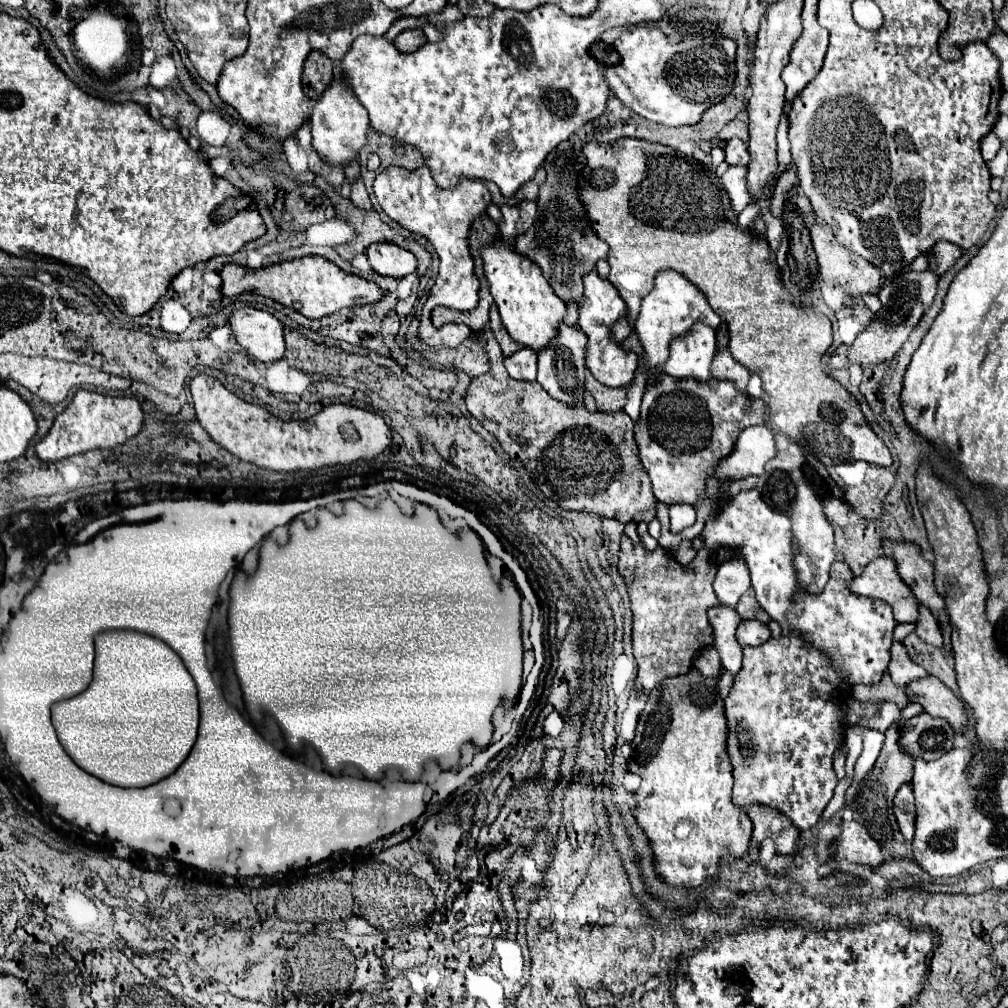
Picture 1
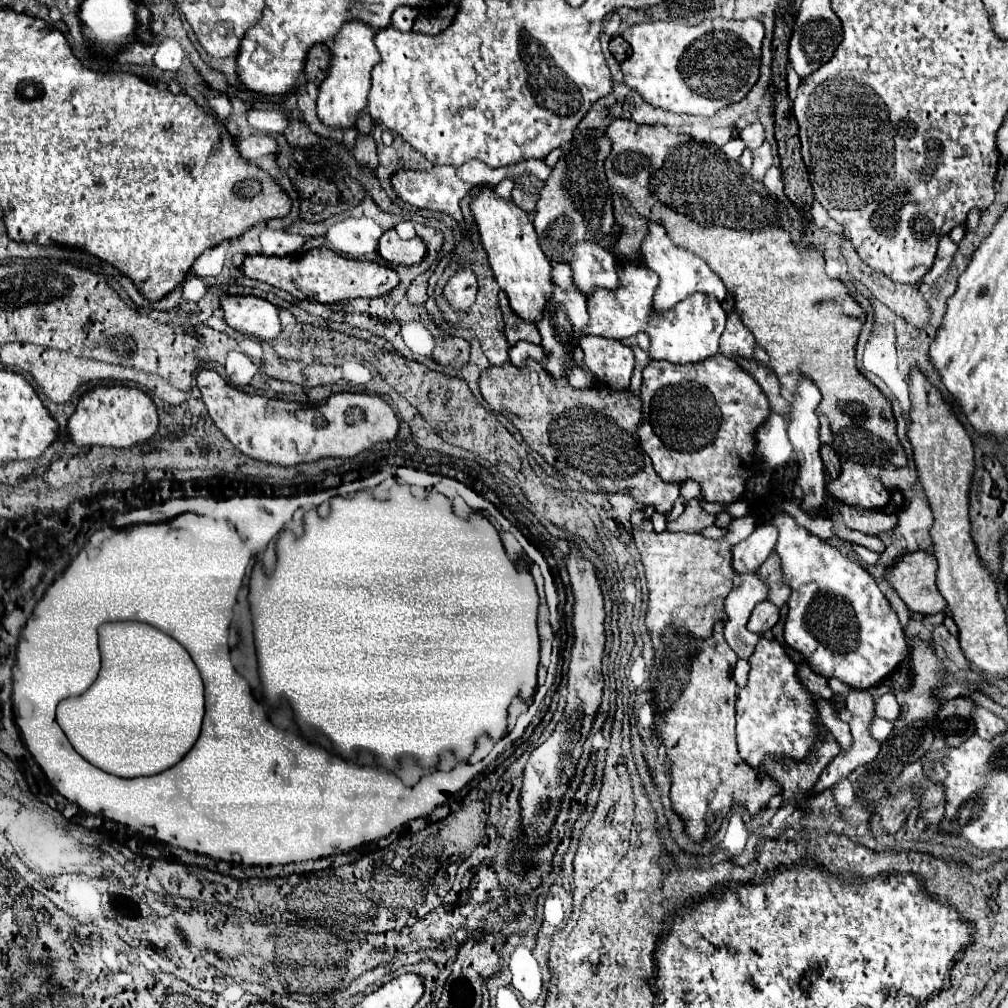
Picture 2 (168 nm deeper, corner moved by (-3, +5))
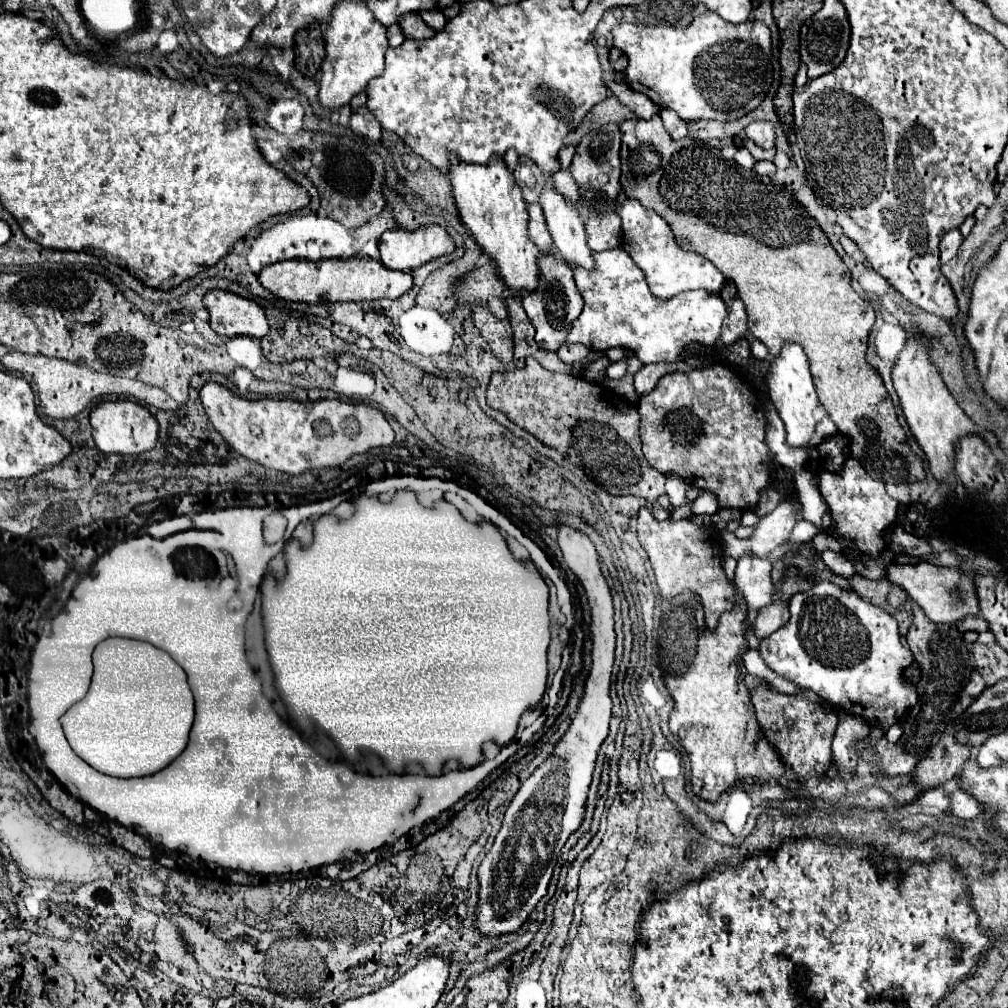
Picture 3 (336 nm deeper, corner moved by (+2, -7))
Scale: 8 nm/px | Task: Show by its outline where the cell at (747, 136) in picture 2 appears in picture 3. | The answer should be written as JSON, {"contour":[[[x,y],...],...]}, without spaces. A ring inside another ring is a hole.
{"contour":[[[754,121],[754,123],[750,123],[746,127],[746,135],[763,149],[773,148],[776,141],[776,131],[774,131],[774,125],[770,121]]]}

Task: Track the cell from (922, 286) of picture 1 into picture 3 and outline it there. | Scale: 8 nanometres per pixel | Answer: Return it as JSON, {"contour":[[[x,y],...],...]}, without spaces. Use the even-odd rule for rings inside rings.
{"contour":[[[952,229],[952,231],[948,231],[944,237],[942,237],[942,241],[940,241],[940,263],[944,265],[944,263],[948,263],[952,257],[956,257],[956,253],[958,253],[958,247],[962,245],[962,241],[964,241],[964,237],[962,237],[962,233],[960,233],[960,229]]]}

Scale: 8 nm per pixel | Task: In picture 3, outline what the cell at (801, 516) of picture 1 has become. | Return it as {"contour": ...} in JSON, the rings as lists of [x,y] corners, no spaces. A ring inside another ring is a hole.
{"contour":[[[784,343],[780,355],[772,359],[770,371],[772,371],[772,377],[768,379],[768,393],[770,393],[774,407],[778,409],[778,415],[782,417],[782,421],[786,425],[788,445],[808,447],[812,433],[814,433],[814,427],[816,427],[812,411],[818,403],[818,397],[816,397],[816,389],[814,389],[808,357],[806,357],[804,349],[796,343]]]}

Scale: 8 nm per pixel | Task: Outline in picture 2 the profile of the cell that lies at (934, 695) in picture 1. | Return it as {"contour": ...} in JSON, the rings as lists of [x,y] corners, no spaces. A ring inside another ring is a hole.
{"contour":[[[975,707],[975,711],[971,713],[971,719],[975,725],[975,735],[979,735],[981,739],[993,739],[995,735],[1007,729],[1007,723],[1001,717],[993,715],[983,707]]]}

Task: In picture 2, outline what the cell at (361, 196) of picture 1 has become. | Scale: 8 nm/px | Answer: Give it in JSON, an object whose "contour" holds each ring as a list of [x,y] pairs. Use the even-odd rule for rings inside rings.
{"contour":[[[371,135],[367,137],[357,137],[357,145],[353,151],[355,161],[367,169],[367,171],[375,171],[377,167],[377,149],[375,149],[375,141]]]}

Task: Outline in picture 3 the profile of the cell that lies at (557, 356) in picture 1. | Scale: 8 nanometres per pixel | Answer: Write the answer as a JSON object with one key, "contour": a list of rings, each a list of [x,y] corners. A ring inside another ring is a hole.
{"contour":[[[540,255],[538,257],[538,291],[530,291],[530,295],[522,295],[522,303],[526,309],[528,319],[536,327],[536,341],[546,351],[558,351],[560,345],[566,341],[566,335],[574,323],[574,319],[582,311],[582,295],[574,283],[572,267],[568,263],[562,263],[562,259],[554,255]]]}

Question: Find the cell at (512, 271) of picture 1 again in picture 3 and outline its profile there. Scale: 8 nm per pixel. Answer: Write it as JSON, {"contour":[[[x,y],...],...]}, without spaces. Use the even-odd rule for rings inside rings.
{"contour":[[[450,153],[450,173],[448,173],[452,195],[456,199],[458,215],[462,223],[472,231],[476,243],[496,261],[504,283],[510,291],[518,293],[522,287],[534,291],[538,285],[538,247],[528,237],[528,211],[522,199],[522,189],[508,171],[504,157],[494,155],[486,165],[466,163],[458,155]]]}

